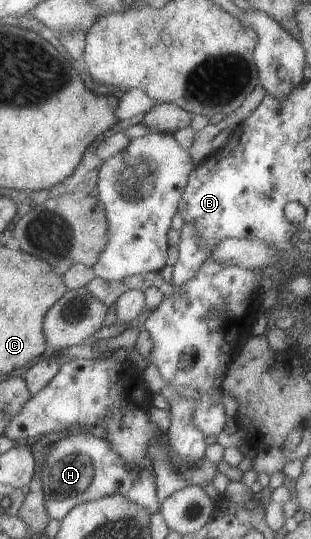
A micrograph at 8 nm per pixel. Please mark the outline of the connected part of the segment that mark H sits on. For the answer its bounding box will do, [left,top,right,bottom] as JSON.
[43,433,162,520]

